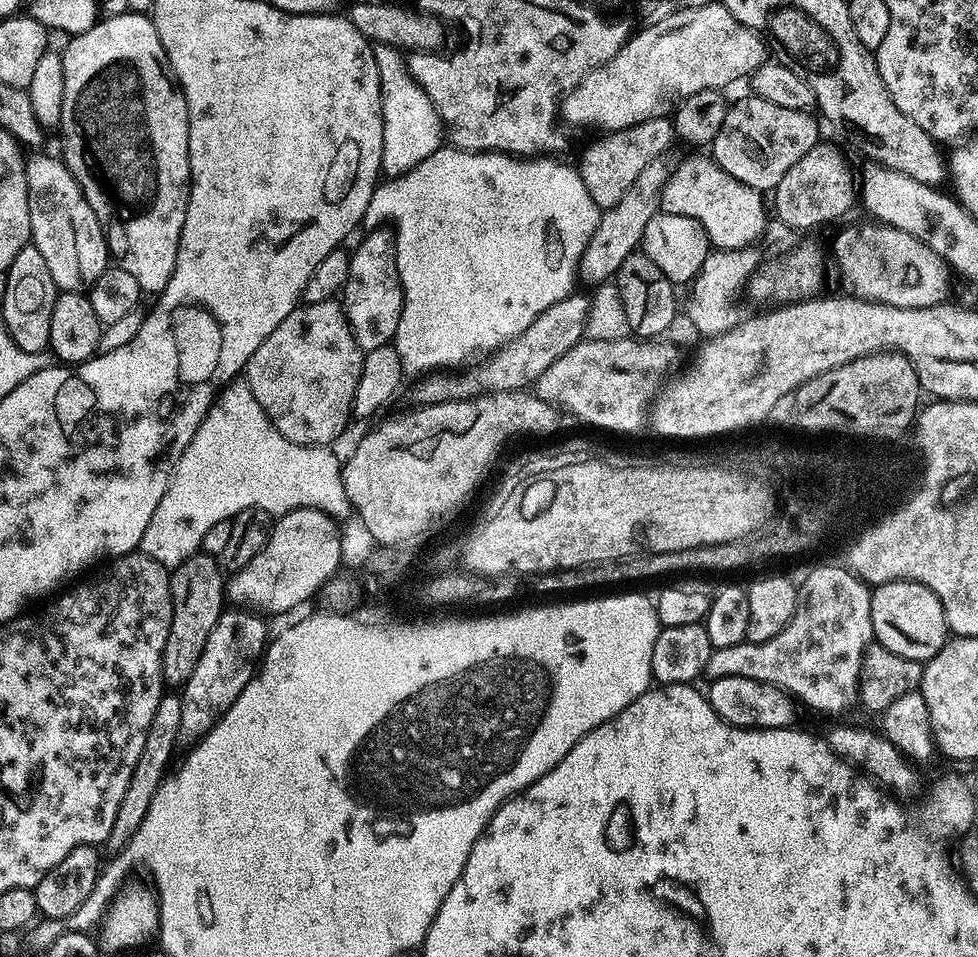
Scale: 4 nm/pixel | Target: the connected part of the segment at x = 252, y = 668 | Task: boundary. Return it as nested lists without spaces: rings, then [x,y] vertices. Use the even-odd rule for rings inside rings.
[[[251,610],[221,612],[214,630],[210,630],[210,638],[206,638],[206,650],[202,650],[202,658],[198,658],[194,674],[190,674],[190,678],[182,686],[181,741],[201,740],[213,724],[217,723],[218,718],[223,717],[226,710],[230,710],[244,687],[253,683],[258,661],[263,657],[270,640],[268,628],[260,620],[263,619]]]

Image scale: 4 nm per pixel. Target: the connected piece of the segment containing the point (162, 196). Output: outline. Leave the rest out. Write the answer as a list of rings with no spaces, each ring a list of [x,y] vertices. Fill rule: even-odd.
[[[124,12],[121,16],[112,16],[109,20],[101,19],[90,30],[80,36],[71,37],[67,41],[68,49],[62,52],[65,70],[65,96],[62,98],[62,116],[58,129],[64,135],[64,153],[62,159],[68,165],[74,178],[84,191],[86,202],[94,210],[104,228],[104,237],[108,240],[108,251],[115,267],[126,270],[138,282],[141,293],[158,294],[168,285],[174,274],[174,266],[180,249],[182,226],[186,222],[188,195],[192,189],[192,171],[190,170],[190,154],[188,153],[188,107],[184,90],[176,83],[172,67],[166,58],[166,50],[162,50],[162,42],[158,38],[158,30],[154,30],[151,19],[147,15],[139,16],[136,12]]]

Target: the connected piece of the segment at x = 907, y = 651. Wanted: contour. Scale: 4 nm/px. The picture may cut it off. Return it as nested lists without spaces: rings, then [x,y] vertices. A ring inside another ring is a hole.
[[[891,580],[875,585],[871,593],[870,614],[875,643],[886,646],[886,650],[902,658],[921,662],[927,662],[948,643],[950,633],[942,602],[938,602],[938,598],[926,586],[913,580]]]

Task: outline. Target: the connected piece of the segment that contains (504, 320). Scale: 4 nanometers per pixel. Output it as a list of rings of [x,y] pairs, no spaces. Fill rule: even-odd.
[[[441,146],[434,150],[432,154],[418,165],[414,166],[408,173],[401,176],[393,176],[385,179],[383,182],[377,183],[375,190],[372,192],[370,202],[366,206],[366,214],[364,215],[362,224],[365,229],[371,230],[377,226],[383,225],[385,222],[392,222],[388,220],[396,220],[394,223],[394,231],[396,233],[396,265],[398,266],[398,274],[402,282],[402,290],[404,291],[404,309],[402,310],[402,318],[398,322],[398,330],[396,331],[396,338],[394,341],[395,348],[400,355],[401,363],[404,366],[404,371],[409,377],[419,377],[421,374],[432,374],[437,370],[446,370],[450,364],[460,364],[467,356],[475,354],[479,348],[488,348],[484,350],[495,350],[501,344],[506,344],[513,340],[518,334],[522,334],[526,330],[526,326],[530,326],[530,322],[534,322],[534,318],[538,318],[538,314],[542,314],[542,310],[546,310],[550,306],[554,306],[554,302],[562,302],[562,298],[573,295],[574,289],[578,284],[578,269],[580,266],[580,256],[586,250],[586,246],[590,242],[590,238],[594,234],[594,230],[598,226],[602,209],[596,205],[594,198],[590,198],[590,193],[583,185],[583,179],[580,177],[579,171],[575,167],[572,168],[568,164],[563,164],[560,160],[548,160],[552,158],[521,158],[513,156],[507,152],[467,152],[465,148],[458,148],[455,146]]]

